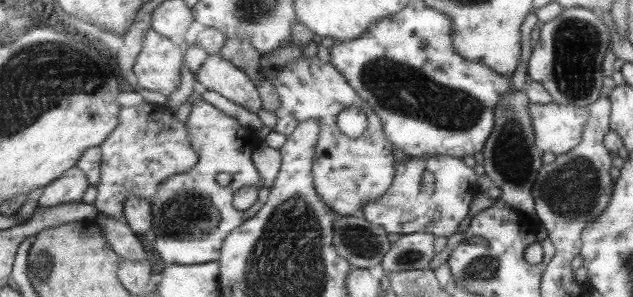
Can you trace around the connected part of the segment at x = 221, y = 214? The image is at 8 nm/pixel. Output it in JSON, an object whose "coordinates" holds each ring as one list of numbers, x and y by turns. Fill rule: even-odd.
{"coordinates":[[204,98,197,99,193,104,187,125,200,162,193,169,167,179,163,188,159,188,153,204,155,231,159,235,155,251,171,266,220,261,227,237,262,211,272,191,265,185,265,179,255,163,255,152,265,145,265,139,259,136,257,129,243,125,238,118,231,117],[223,172,233,176,233,184,223,186,219,183,219,173],[249,185,259,187,259,198,251,208,240,211,233,205,235,195]]}

